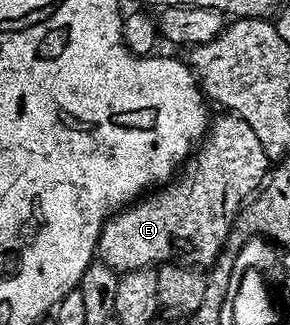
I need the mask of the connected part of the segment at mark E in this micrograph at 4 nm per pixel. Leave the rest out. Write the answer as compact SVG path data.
M224 112L221 115L221 118L211 119L208 133L171 182L145 193L139 200L117 210L104 223L102 232L94 239L94 250L99 261L117 272L147 270L173 260L197 268L211 267L230 236L237 214L264 185L270 169L270 160L262 143L258 141L258 136L254 136L254 128L250 128L250 124L246 124L246 120L242 120L237 114Z

